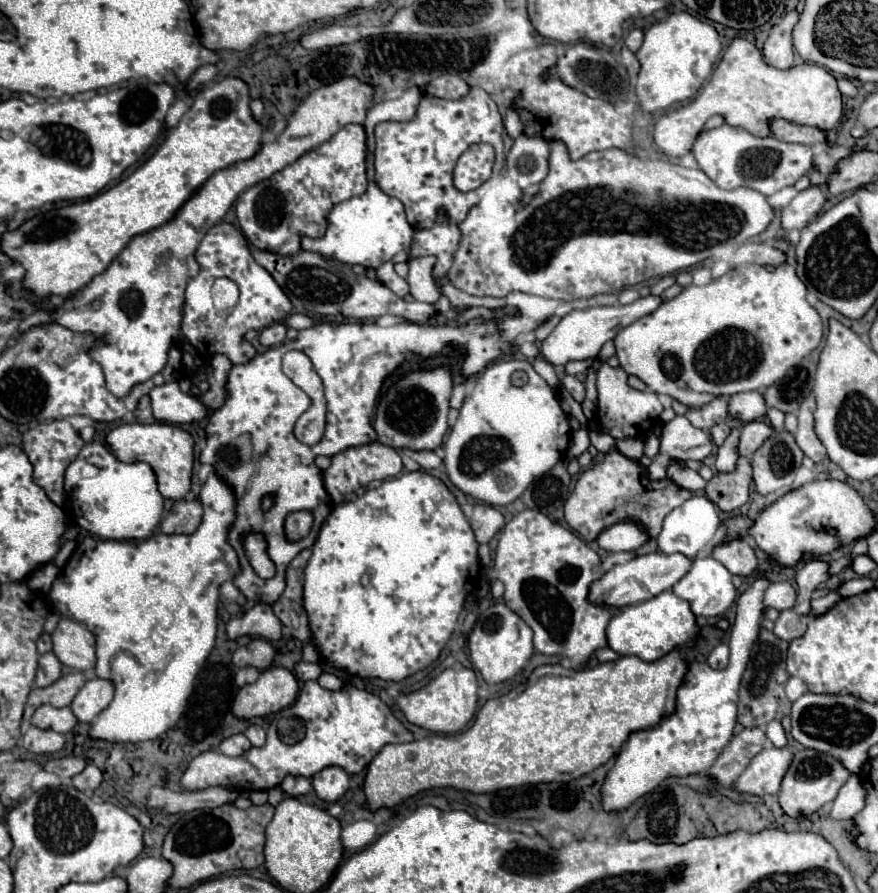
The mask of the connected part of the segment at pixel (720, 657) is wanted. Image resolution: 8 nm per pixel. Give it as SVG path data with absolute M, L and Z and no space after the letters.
M722 643L722 645L718 645L718 647L710 653L708 665L710 665L712 669L726 669L728 657L730 657L730 649L728 649L728 645Z

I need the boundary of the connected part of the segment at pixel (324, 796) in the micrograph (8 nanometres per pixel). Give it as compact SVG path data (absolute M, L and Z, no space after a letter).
M326 767L312 777L312 787L318 799L334 803L348 791L348 773L338 767Z

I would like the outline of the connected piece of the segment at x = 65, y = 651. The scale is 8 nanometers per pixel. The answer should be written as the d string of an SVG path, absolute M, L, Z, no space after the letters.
M60 619L58 627L52 633L54 655L62 665L90 673L96 665L96 637L78 621Z

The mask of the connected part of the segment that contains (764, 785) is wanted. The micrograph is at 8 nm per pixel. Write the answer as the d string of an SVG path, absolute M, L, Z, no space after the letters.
M766 747L762 753L758 753L758 757L750 761L744 773L732 783L732 789L756 797L776 795L780 789L782 773L786 773L786 765L790 765L790 757L792 751L788 747Z

